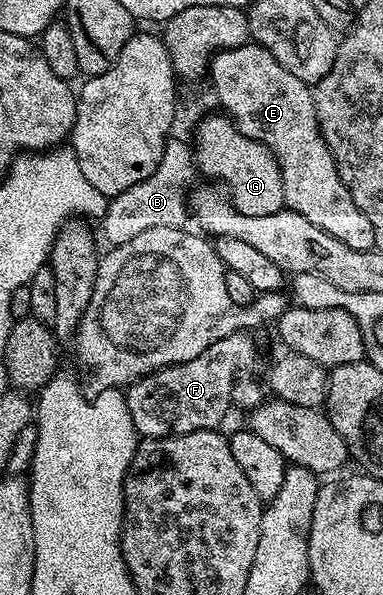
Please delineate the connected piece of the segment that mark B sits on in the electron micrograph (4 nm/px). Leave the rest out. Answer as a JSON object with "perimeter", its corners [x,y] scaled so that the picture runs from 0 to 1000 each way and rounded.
{"perimeter":[[[462,227],[444,229],[431,240],[428,259],[405,291],[363,309],[345,311],[324,324],[295,329],[279,339],[277,355],[261,371],[279,410],[285,413],[324,410],[384,385],[483,380],[496,361],[486,323],[504,313],[507,294],[514,296],[514,291],[499,242],[465,232]]]}

